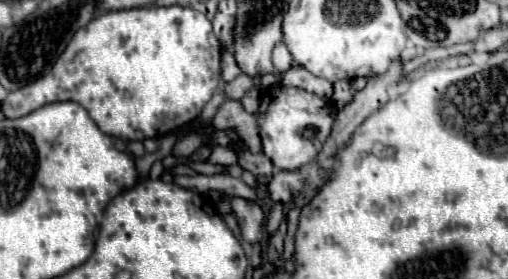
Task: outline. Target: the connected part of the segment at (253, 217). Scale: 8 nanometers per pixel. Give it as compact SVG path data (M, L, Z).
M233 198L231 208L239 218L243 240L247 244L255 244L263 238L263 224L265 224L265 214L263 208L257 202L243 200L243 198Z

